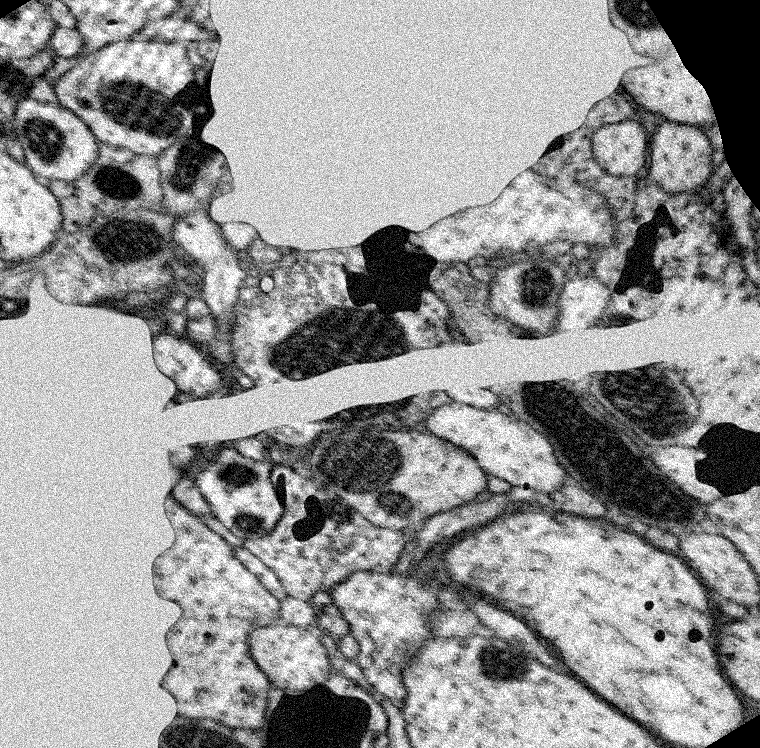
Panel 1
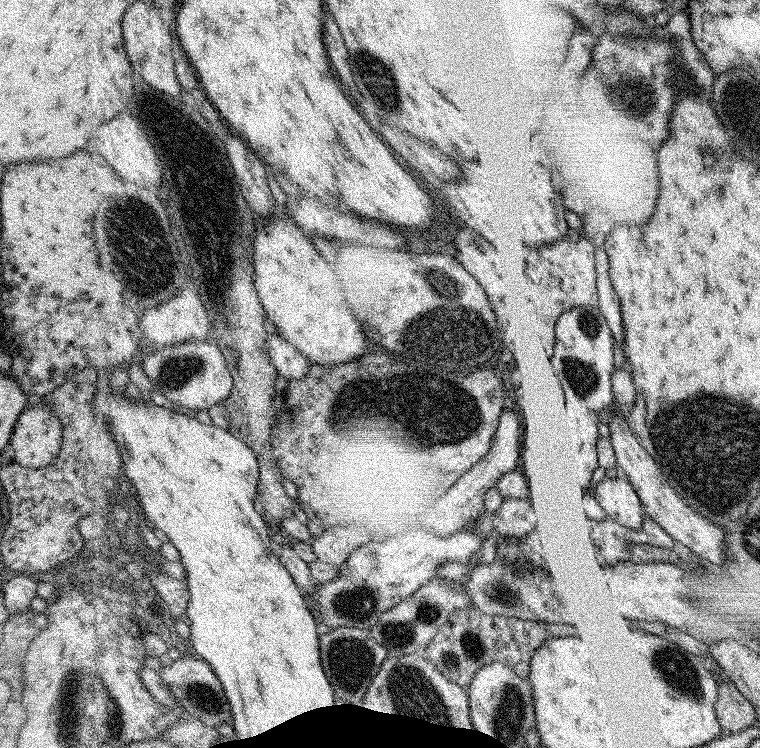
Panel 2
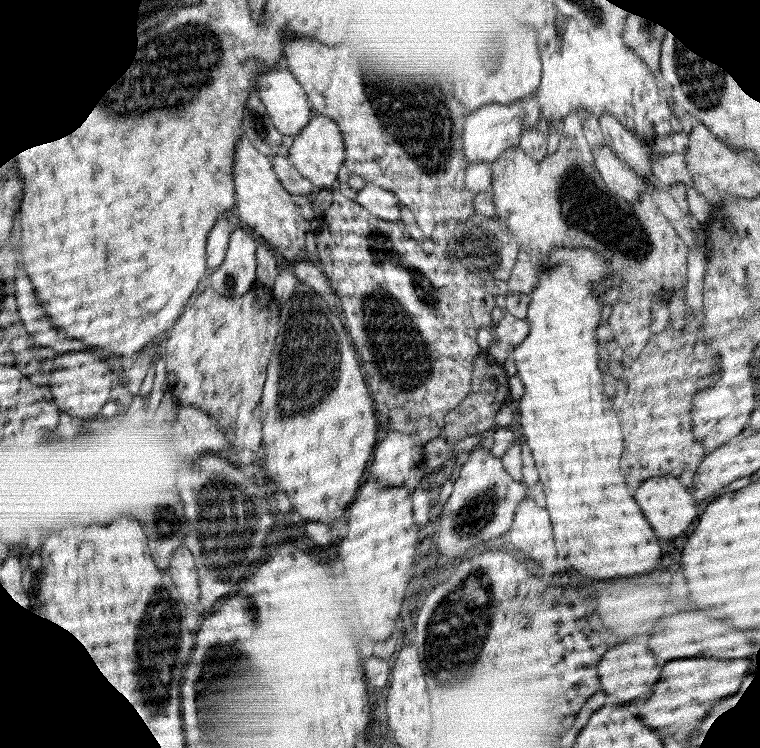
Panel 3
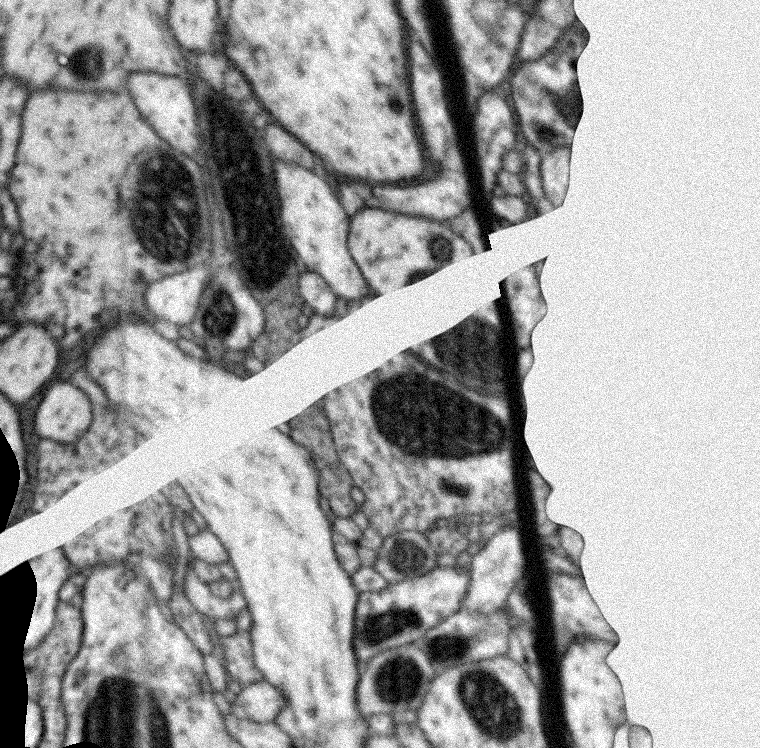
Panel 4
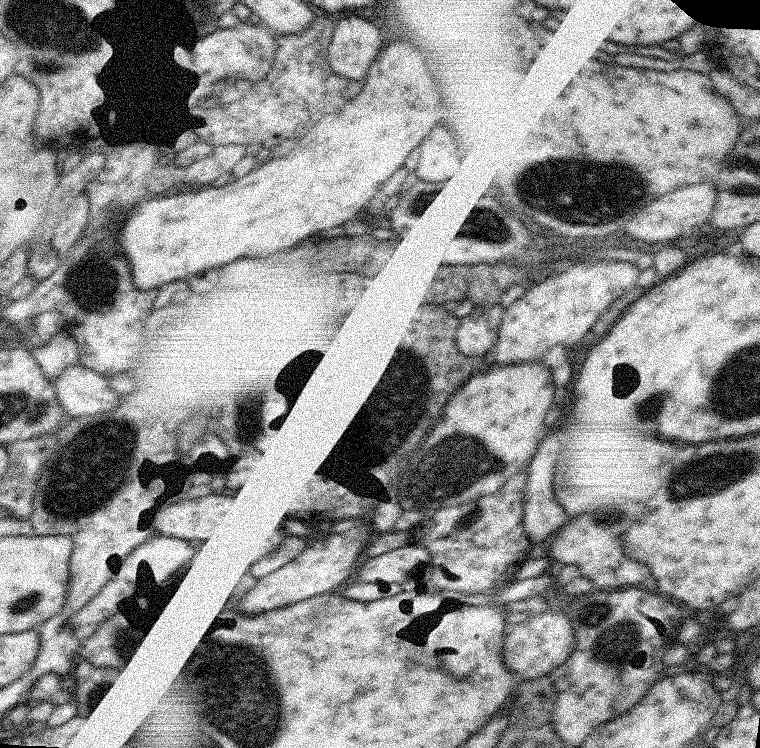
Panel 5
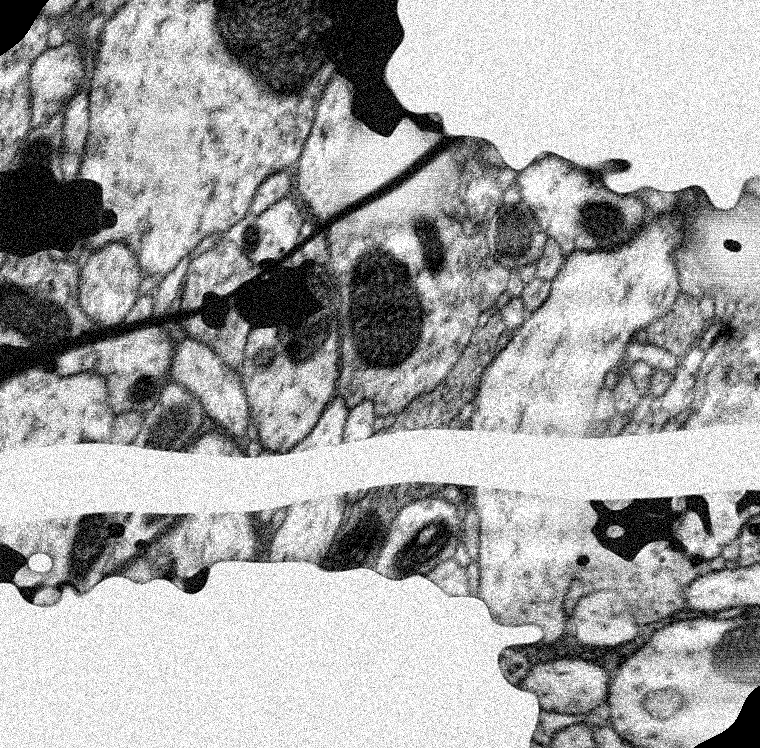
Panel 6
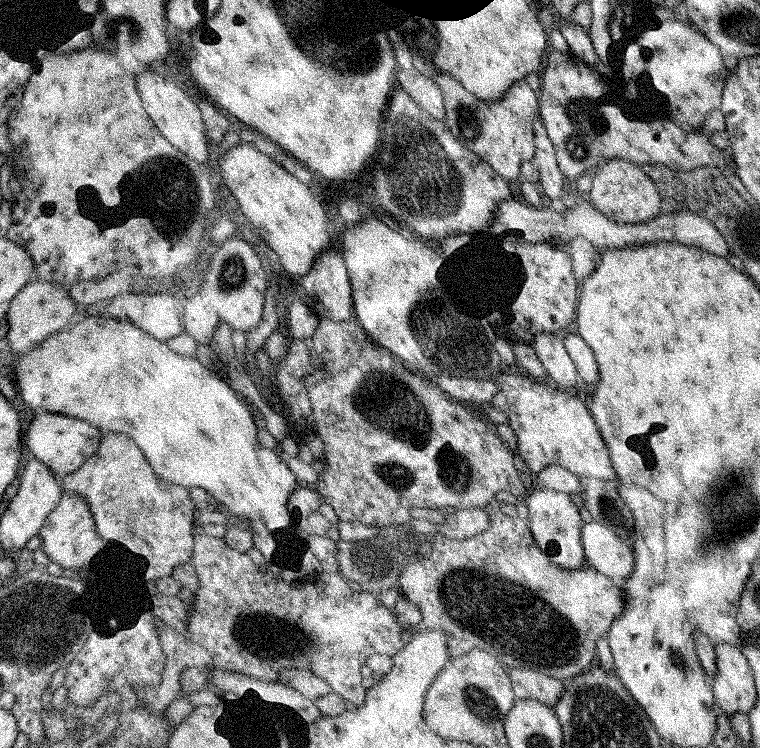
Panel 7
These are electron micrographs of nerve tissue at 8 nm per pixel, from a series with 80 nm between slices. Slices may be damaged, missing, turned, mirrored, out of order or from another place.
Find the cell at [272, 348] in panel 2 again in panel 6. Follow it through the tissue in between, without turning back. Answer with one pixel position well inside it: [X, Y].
[357, 426]

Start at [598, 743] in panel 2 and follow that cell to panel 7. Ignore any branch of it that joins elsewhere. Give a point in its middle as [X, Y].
[702, 409]

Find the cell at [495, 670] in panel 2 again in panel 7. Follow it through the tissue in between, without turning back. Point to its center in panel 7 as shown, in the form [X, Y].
[535, 732]

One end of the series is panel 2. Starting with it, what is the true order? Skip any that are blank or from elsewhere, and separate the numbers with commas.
2, 1, 4, 6, 5, 3, 7

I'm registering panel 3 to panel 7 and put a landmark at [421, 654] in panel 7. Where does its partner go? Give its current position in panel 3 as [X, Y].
[505, 130]

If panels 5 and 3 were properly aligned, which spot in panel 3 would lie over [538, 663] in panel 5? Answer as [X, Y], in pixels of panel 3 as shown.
[68, 379]

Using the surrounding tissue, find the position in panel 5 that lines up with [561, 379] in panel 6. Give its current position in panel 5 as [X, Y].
[254, 202]

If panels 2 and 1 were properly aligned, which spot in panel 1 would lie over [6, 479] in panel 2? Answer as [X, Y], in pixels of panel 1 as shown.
[628, 100]

